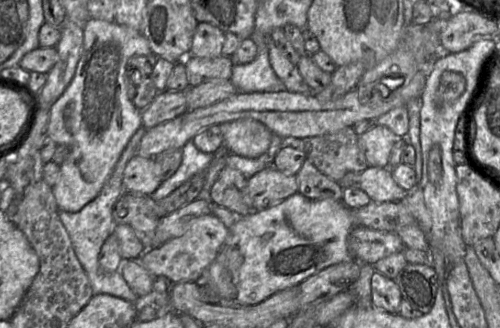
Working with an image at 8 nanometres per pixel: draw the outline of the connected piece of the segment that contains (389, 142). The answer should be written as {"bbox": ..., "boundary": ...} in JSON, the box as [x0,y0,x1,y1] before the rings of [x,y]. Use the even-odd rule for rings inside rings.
{"bbox":[358,124,398,167],"boundary":[[[376,124],[358,136],[358,145],[369,167],[388,167],[389,157],[398,137],[388,128]]]}

